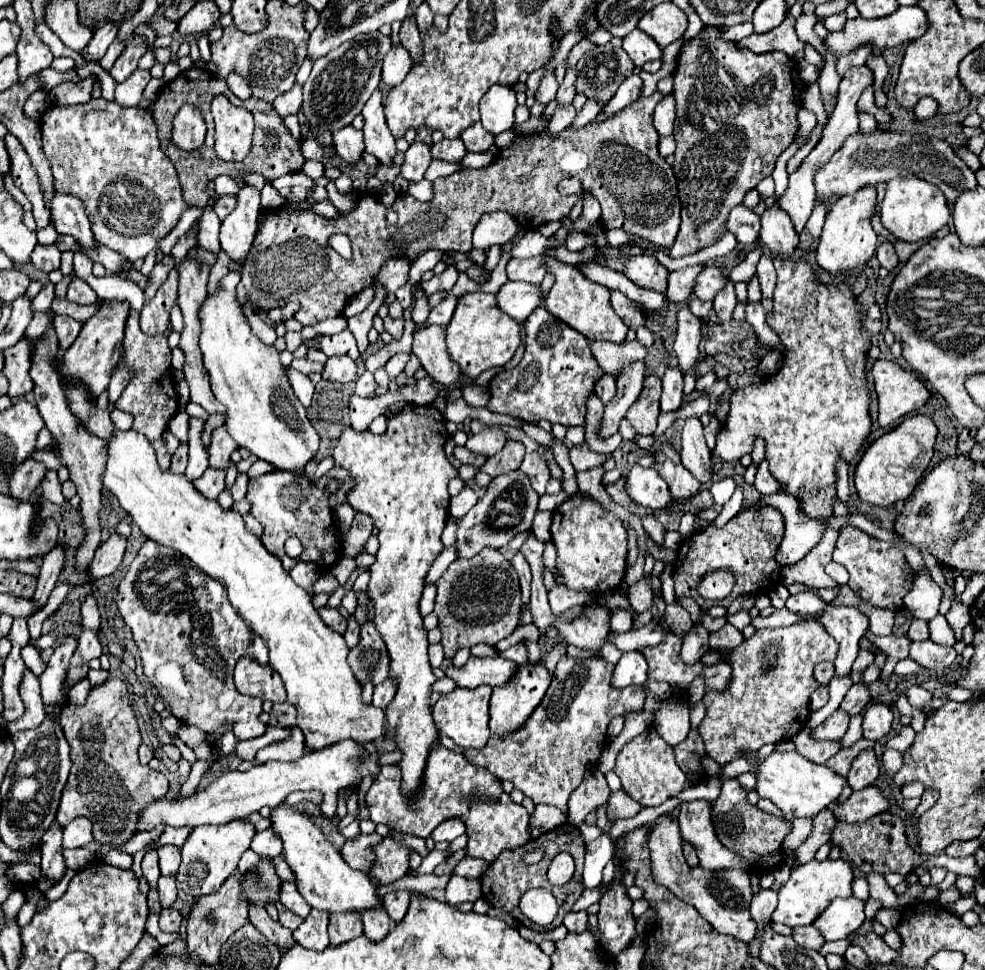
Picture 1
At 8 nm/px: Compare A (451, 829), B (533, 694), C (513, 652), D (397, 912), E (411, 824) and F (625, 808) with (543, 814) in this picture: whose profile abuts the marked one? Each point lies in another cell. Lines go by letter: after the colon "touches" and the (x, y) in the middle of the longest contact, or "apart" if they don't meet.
A: apart
B: apart
C: apart
D: apart
E: touches (527, 824)
F: apart

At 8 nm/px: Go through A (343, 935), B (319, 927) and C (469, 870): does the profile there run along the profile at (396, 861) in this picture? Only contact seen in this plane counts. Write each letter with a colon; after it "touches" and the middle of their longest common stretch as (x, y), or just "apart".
A: apart
B: apart
C: apart

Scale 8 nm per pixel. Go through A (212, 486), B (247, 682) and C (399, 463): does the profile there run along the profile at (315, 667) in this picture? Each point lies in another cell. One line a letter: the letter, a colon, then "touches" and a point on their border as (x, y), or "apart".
A: touches (202, 494)
B: touches (280, 678)
C: touches (383, 722)

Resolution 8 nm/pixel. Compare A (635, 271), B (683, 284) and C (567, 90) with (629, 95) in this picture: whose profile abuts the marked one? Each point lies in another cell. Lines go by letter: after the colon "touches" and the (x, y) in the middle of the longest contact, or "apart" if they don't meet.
A: apart
B: apart
C: apart

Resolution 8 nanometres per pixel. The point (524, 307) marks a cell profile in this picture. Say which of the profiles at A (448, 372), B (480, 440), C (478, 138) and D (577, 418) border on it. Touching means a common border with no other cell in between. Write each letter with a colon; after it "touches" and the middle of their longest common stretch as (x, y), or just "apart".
A: apart
B: apart
C: apart
D: touches (531, 312)

